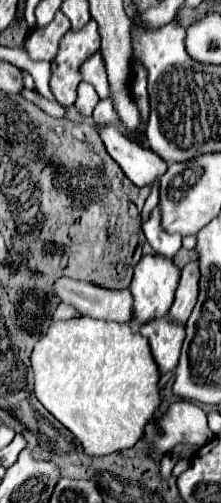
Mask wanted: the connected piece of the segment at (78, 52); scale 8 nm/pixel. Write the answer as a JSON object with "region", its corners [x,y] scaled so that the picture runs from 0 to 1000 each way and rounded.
{"region":[[[412,38],[376,58],[330,62],[312,58],[276,85],[249,117],[231,121],[231,185],[249,189],[258,205],[312,213],[348,197],[348,169],[367,165],[367,125],[403,117],[403,109],[439,105],[448,97],[448,66],[439,46]]]}

